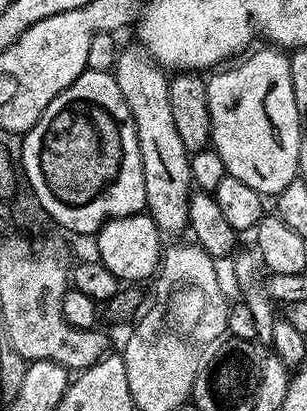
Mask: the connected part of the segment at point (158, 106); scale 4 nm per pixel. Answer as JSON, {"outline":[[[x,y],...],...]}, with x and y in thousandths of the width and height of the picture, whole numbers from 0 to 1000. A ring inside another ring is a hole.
{"outline":[[[433,102],[381,136],[362,158],[388,219],[427,268],[427,287],[446,309],[456,375],[466,394],[469,472],[482,523],[541,572],[603,564],[612,557],[609,501],[622,474],[619,377],[570,316],[570,287],[557,277],[550,229],[554,187],[521,156],[485,134],[456,105]]]}

